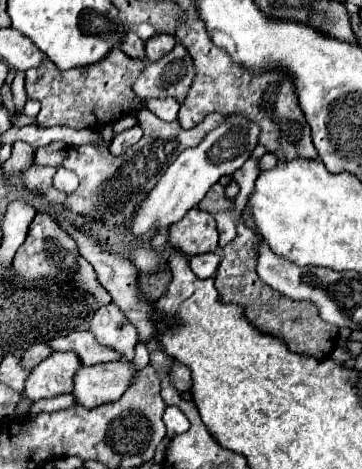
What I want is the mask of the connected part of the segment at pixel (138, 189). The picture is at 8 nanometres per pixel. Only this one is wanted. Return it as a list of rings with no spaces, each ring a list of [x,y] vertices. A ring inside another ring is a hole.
[[[144,109],[138,113],[138,125],[142,127],[144,135],[122,157],[114,157],[114,155],[110,155],[110,151],[106,147],[98,149],[90,143],[68,149],[68,155],[62,165],[66,169],[72,169],[80,179],[80,185],[74,193],[70,193],[70,195],[62,193],[52,185],[52,177],[56,173],[54,167],[32,165],[28,171],[22,173],[22,179],[30,191],[44,193],[48,201],[62,203],[64,207],[84,215],[88,221],[102,221],[102,223],[108,223],[110,227],[124,227],[122,223],[128,221],[130,215],[134,215],[134,209],[144,199],[144,193],[148,193],[156,185],[158,177],[162,177],[162,173],[164,173],[162,169],[166,169],[166,165],[170,165],[170,161],[174,161],[174,157],[178,157],[178,153],[182,153],[182,149],[198,145],[198,141],[202,141],[202,137],[206,137],[206,133],[210,133],[210,129],[216,129],[220,125],[220,121],[224,121],[224,119],[226,119],[226,115],[222,115],[222,113],[210,113],[202,123],[198,123],[196,127],[186,131],[180,127],[178,121],[166,123],[160,117],[156,117],[152,111]]]

